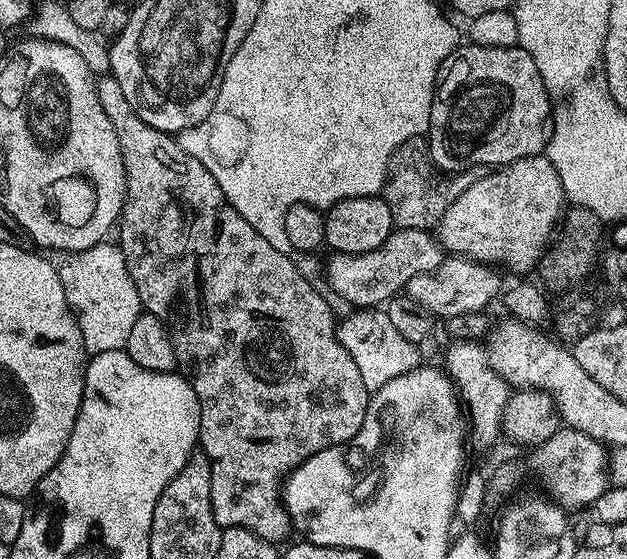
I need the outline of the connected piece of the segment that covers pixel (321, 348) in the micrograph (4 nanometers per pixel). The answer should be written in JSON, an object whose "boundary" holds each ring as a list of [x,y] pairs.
{"boundary":[[[112,74],[98,75],[95,83],[97,86],[97,97],[99,98],[99,106],[103,106],[103,114],[107,114],[107,118],[111,122],[111,126],[117,131],[119,138],[119,150],[123,158],[123,166],[125,167],[125,206],[121,209],[119,217],[119,232],[121,228],[121,237],[119,243],[123,250],[123,258],[127,262],[127,274],[131,274],[131,282],[135,282],[135,290],[139,290],[139,298],[141,299],[142,309],[150,312],[155,318],[159,318],[164,322],[165,327],[169,329],[169,337],[175,346],[175,358],[177,359],[177,368],[187,377],[189,385],[195,390],[195,394],[201,399],[201,421],[199,422],[199,448],[200,451],[207,454],[207,458],[212,462],[211,466],[211,506],[215,514],[215,522],[221,529],[226,528],[242,528],[243,530],[251,530],[259,538],[264,540],[271,540],[274,542],[288,541],[290,539],[291,525],[289,523],[289,515],[285,510],[283,503],[283,481],[288,477],[289,473],[294,468],[298,468],[300,464],[307,458],[311,458],[320,452],[327,452],[332,450],[335,446],[340,444],[348,444],[351,438],[355,438],[355,434],[359,430],[359,426],[363,426],[363,418],[367,414],[367,406],[369,405],[369,398],[371,391],[363,384],[363,377],[359,374],[359,369],[352,361],[351,354],[347,348],[337,340],[337,333],[335,331],[335,319],[333,320],[333,312],[329,309],[329,304],[322,293],[317,292],[312,288],[311,284],[296,270],[292,264],[292,260],[285,252],[275,250],[275,246],[271,246],[271,242],[267,242],[267,238],[263,238],[263,234],[259,234],[255,230],[255,226],[251,226],[251,222],[247,222],[247,218],[243,218],[243,214],[239,214],[239,210],[235,210],[227,202],[227,198],[223,194],[223,190],[219,190],[219,182],[215,182],[215,178],[211,174],[211,170],[207,170],[203,166],[203,162],[199,162],[195,158],[191,158],[183,149],[177,145],[176,139],[172,135],[155,130],[155,126],[147,126],[147,122],[143,122],[143,118],[139,118],[139,114],[135,114],[135,106],[131,106],[131,102],[127,102],[126,96],[123,94],[123,89],[119,86]]]}

